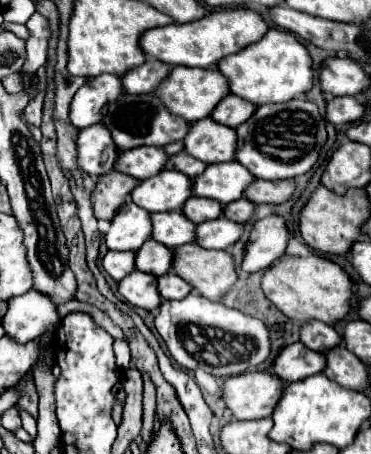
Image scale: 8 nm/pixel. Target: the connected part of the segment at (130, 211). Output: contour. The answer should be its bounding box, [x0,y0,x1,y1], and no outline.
[105,200,149,250]

